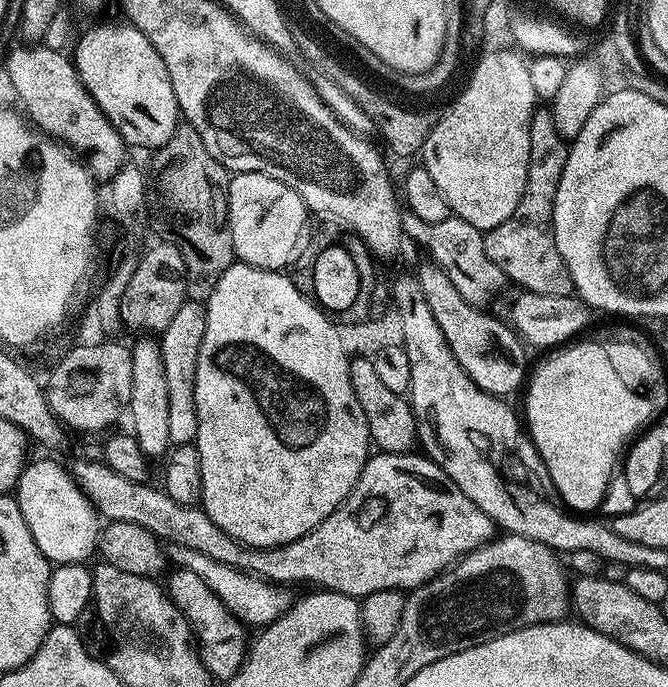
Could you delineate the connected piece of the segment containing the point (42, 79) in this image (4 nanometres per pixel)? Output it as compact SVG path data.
M43 42L21 45L9 51L6 70L23 115L41 131L78 153L97 181L110 181L126 161L126 145L81 82L75 63L69 57L67 60L63 51L48 49Z

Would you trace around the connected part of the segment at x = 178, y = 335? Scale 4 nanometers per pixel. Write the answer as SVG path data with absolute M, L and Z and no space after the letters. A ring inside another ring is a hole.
M187 299L174 314L170 326L159 333L158 343L162 366L166 368L166 383L170 394L170 438L172 444L190 444L198 434L198 410L194 406L194 374L198 370L198 350L202 350L202 334L206 334L207 307L201 301Z

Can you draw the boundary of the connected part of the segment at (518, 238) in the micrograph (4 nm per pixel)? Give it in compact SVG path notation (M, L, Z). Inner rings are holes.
M540 106L530 118L530 170L526 170L526 190L522 190L522 198L518 198L518 206L514 206L514 214L502 222L502 226L494 226L484 233L484 245L490 262L502 270L509 281L517 284L517 289L534 294L554 294L555 296L571 296L574 289L570 270L566 270L566 262L562 254L558 254L558 246L554 238L554 198L558 194L558 182L562 182L562 170L566 170L569 141L560 136L558 126L554 126L551 107Z

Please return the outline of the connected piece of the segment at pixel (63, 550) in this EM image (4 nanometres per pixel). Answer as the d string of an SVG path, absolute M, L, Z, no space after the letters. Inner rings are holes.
M56 460L25 463L16 481L14 495L22 510L22 518L26 518L26 526L30 526L30 534L34 534L34 542L38 542L38 550L42 550L53 565L82 564L89 559L87 556L91 552L93 555L97 551L101 517L80 491L67 467L63 468Z

